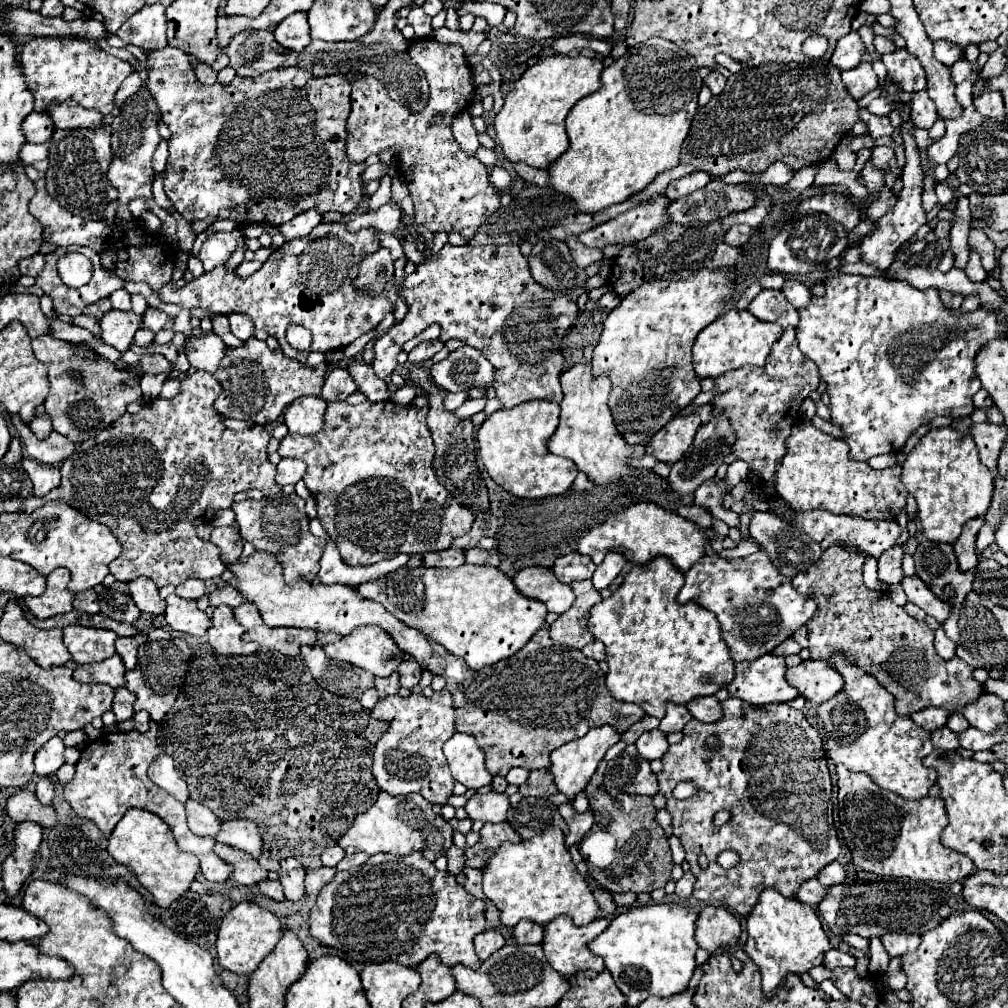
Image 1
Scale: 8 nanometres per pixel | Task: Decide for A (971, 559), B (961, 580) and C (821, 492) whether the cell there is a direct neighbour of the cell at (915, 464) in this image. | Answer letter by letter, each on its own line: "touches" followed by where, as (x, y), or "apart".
A: touches (964, 524)
B: touches (936, 541)
C: touches (901, 479)

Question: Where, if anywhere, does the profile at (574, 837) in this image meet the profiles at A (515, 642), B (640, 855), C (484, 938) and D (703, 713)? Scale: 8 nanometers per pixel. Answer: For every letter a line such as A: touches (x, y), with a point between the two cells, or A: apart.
A: apart
B: touches (593, 816)
C: apart
D: apart

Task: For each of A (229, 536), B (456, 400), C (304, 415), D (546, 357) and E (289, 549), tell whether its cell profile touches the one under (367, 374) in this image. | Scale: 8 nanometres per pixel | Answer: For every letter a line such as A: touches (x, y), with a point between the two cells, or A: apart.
A: apart
B: apart
C: apart
D: touches (375, 372)
E: apart

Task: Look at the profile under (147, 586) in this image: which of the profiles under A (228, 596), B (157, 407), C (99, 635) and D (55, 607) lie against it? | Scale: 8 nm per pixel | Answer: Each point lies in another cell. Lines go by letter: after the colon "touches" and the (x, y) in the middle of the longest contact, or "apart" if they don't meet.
A: apart
B: touches (147, 578)
C: apart
D: apart

